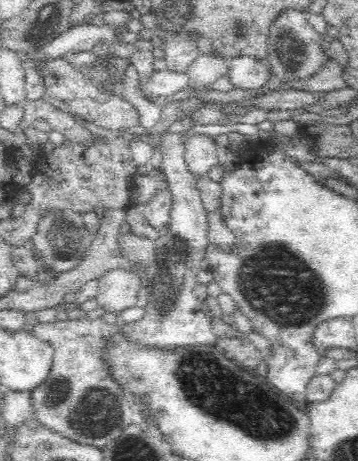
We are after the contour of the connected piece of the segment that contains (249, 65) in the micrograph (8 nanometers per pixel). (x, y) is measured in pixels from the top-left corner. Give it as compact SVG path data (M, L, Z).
M238 56L227 62L227 80L237 90L256 91L270 78L267 63L256 62L251 56Z

